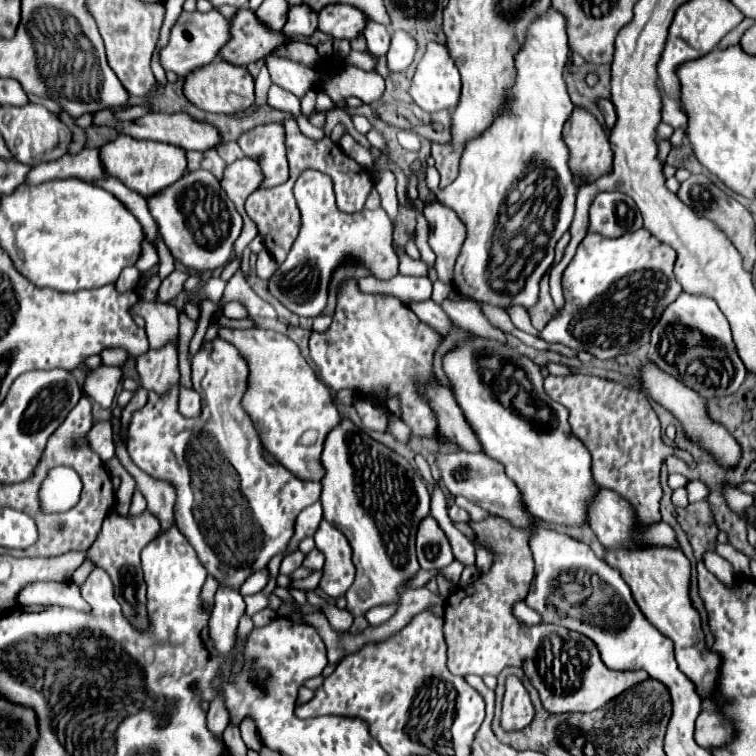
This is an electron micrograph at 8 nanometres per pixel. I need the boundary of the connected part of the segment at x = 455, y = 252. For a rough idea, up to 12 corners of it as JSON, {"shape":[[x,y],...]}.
{"shape":[[441,202],[425,204],[437,276],[451,286],[467,236],[463,220]]}

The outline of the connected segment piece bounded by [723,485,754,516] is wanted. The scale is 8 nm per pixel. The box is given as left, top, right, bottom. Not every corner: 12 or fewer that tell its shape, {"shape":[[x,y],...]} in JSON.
{"shape":[[723,487],[723,495],[732,511],[742,516],[754,503],[753,495]]}

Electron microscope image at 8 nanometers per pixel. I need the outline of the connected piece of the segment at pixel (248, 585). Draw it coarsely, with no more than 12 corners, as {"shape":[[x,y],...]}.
{"shape":[[257,570],[245,580],[241,596],[265,590],[269,582],[269,570]]}

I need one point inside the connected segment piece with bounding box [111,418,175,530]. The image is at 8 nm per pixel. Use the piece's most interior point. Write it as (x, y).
(159, 494)

